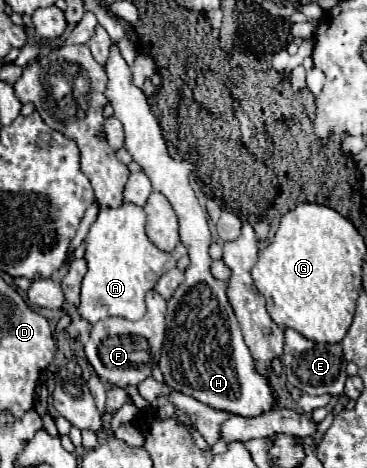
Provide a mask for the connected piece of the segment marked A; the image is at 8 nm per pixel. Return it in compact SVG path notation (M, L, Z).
M124 202L120 208L100 210L96 222L92 224L92 228L86 236L86 254L84 254L84 258L88 260L88 272L82 280L82 296L80 296L80 304L78 304L80 316L84 320L88 320L90 324L96 324L110 316L120 316L126 320L140 320L146 312L146 304L144 304L146 292L152 290L156 286L156 282L160 280L160 276L166 274L170 268L174 268L177 261L186 254L186 248L182 244L178 244L172 252L158 250L148 240L144 226L146 226L144 210L140 206L132 206L128 202Z

